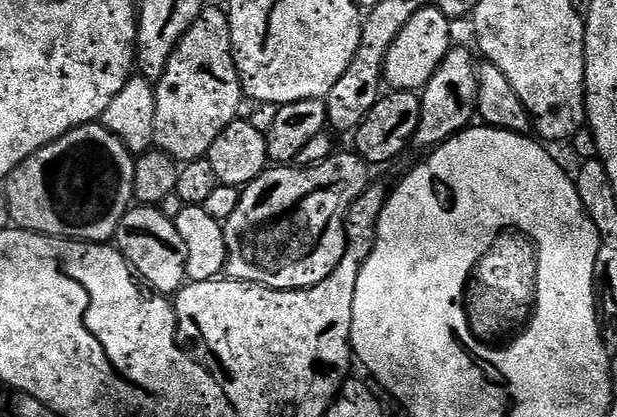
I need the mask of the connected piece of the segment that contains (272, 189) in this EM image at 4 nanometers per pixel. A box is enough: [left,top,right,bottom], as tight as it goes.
[222,151,368,290]

